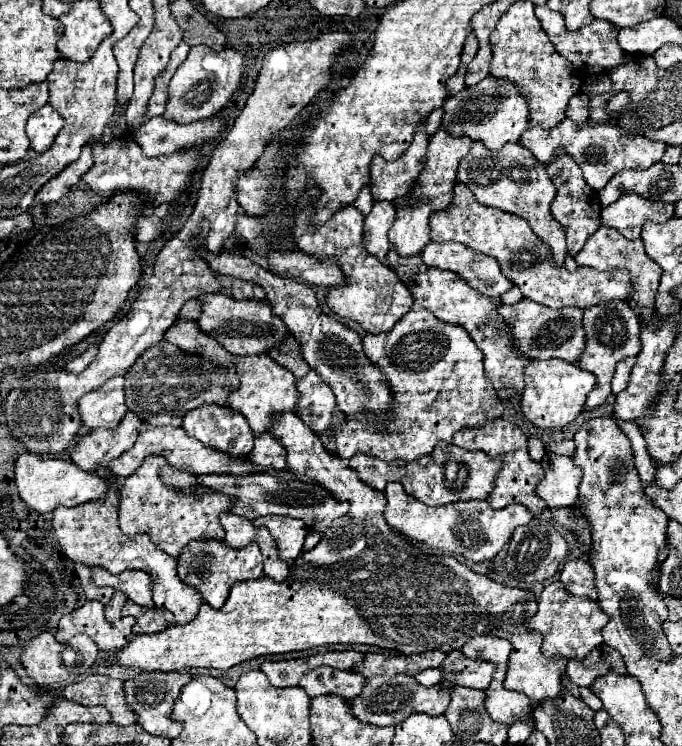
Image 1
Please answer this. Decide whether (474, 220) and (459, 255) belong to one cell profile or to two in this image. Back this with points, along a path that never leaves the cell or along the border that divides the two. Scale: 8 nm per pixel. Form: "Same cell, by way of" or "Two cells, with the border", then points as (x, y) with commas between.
Two cells, with the border (431, 241), (455, 241), (470, 247), (474, 251), (481, 252), (481, 254), (493, 257), (498, 262), (502, 273), (509, 279)

